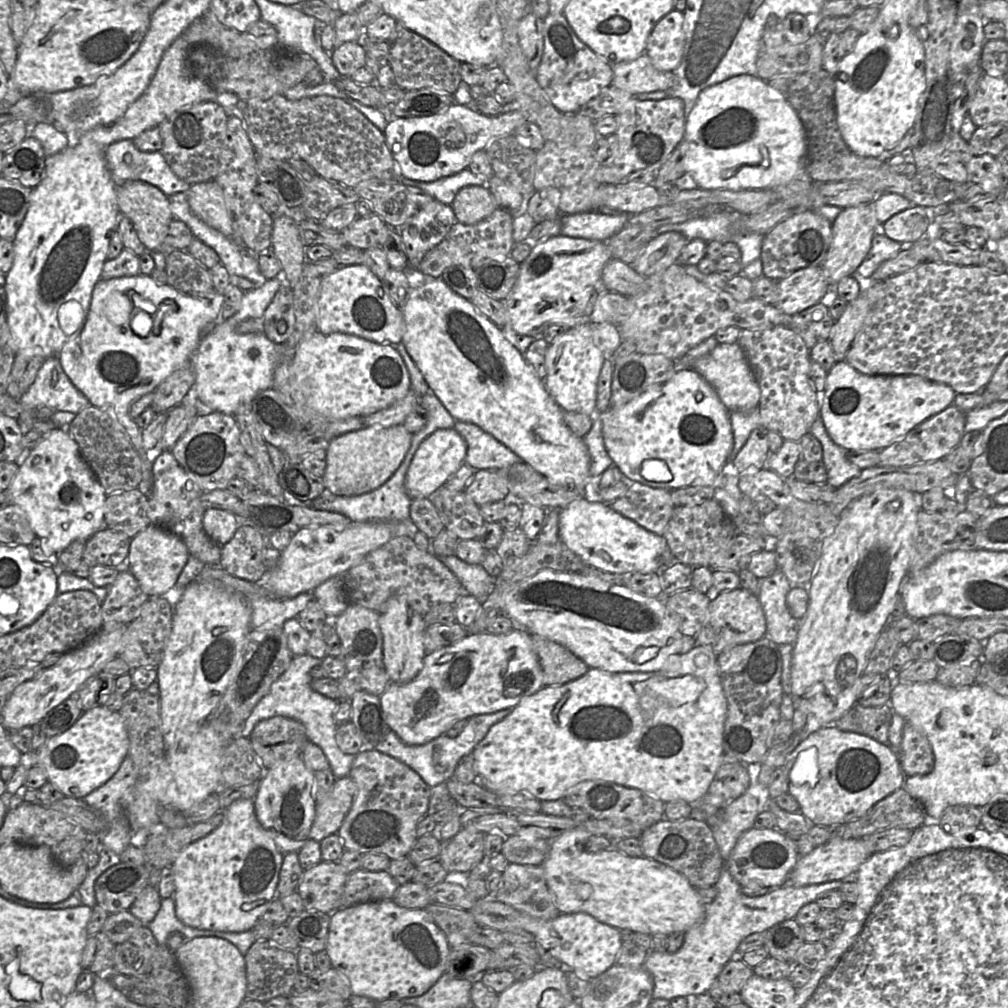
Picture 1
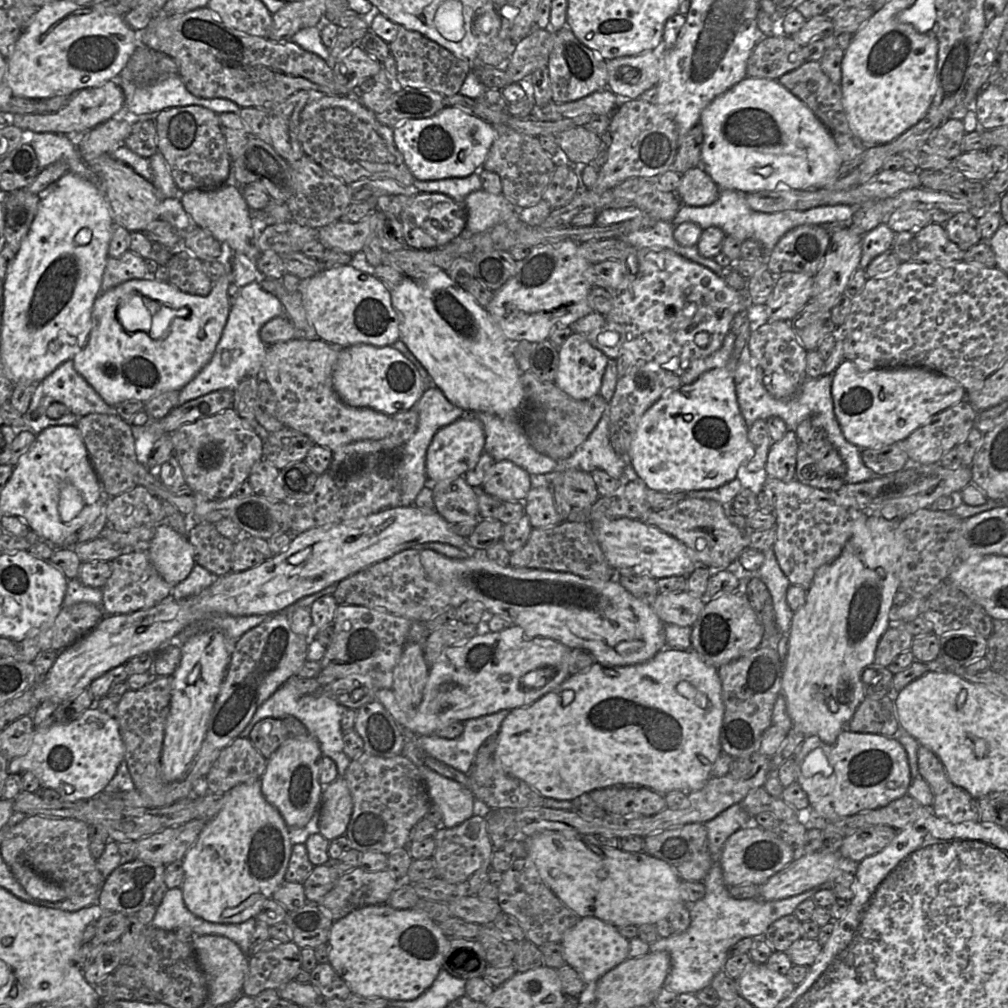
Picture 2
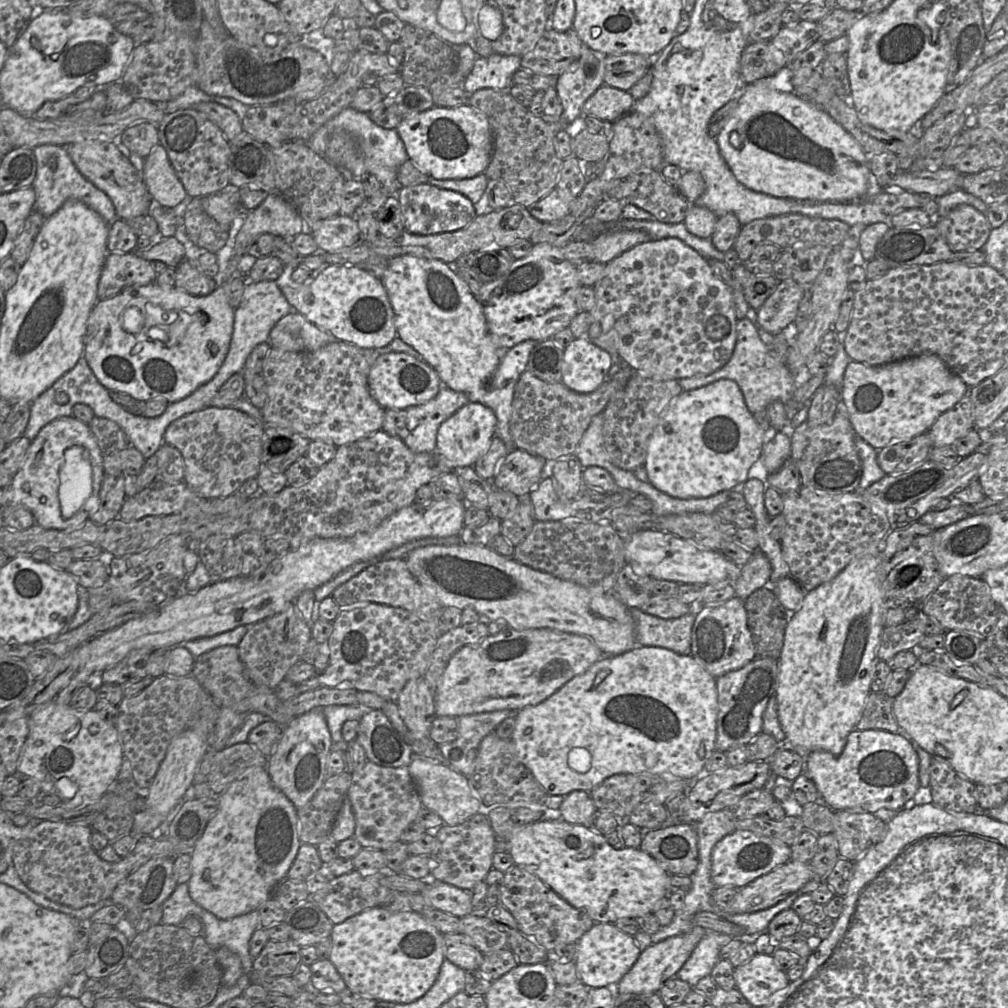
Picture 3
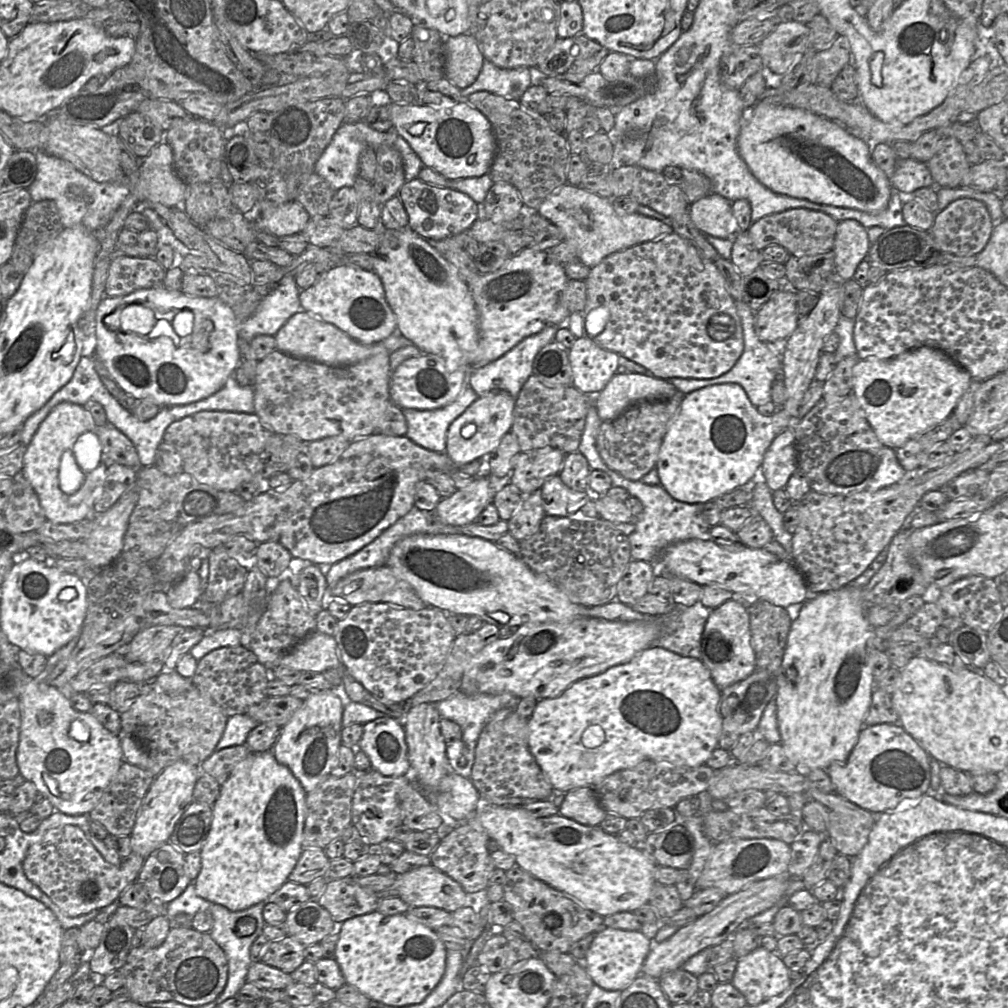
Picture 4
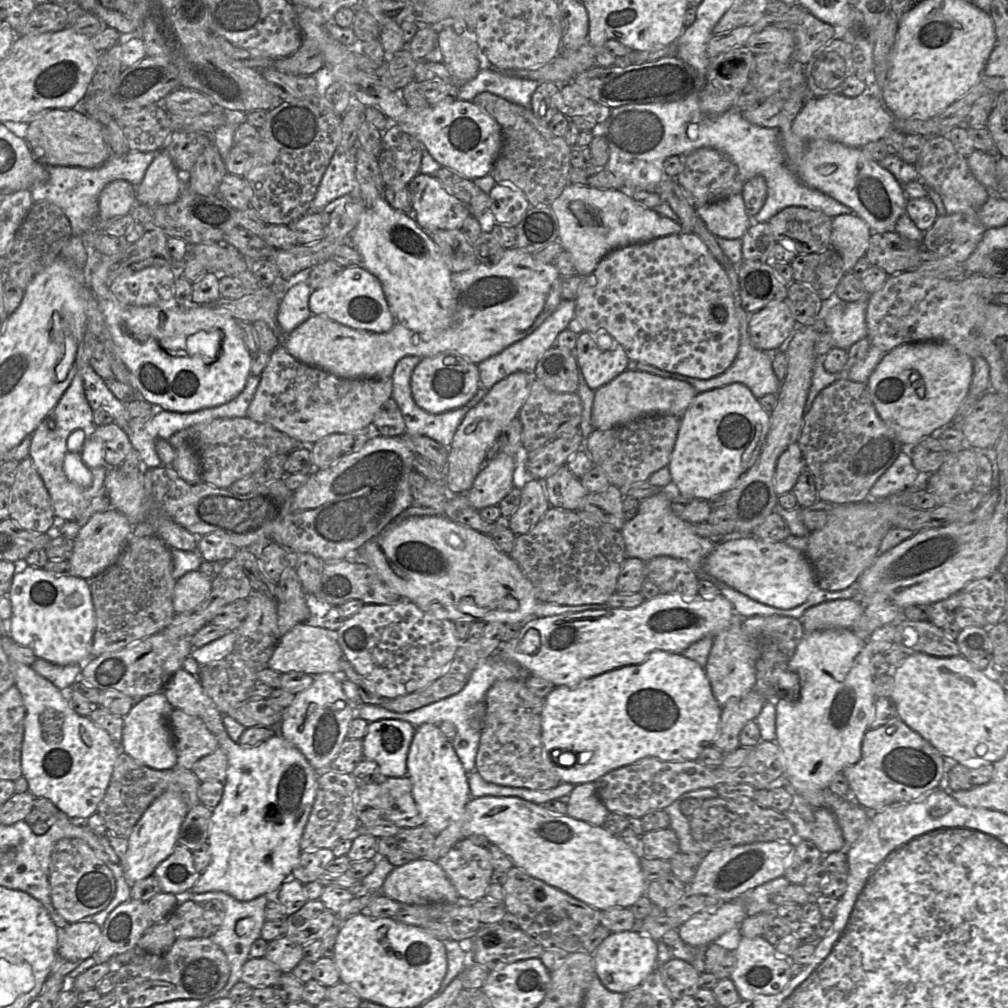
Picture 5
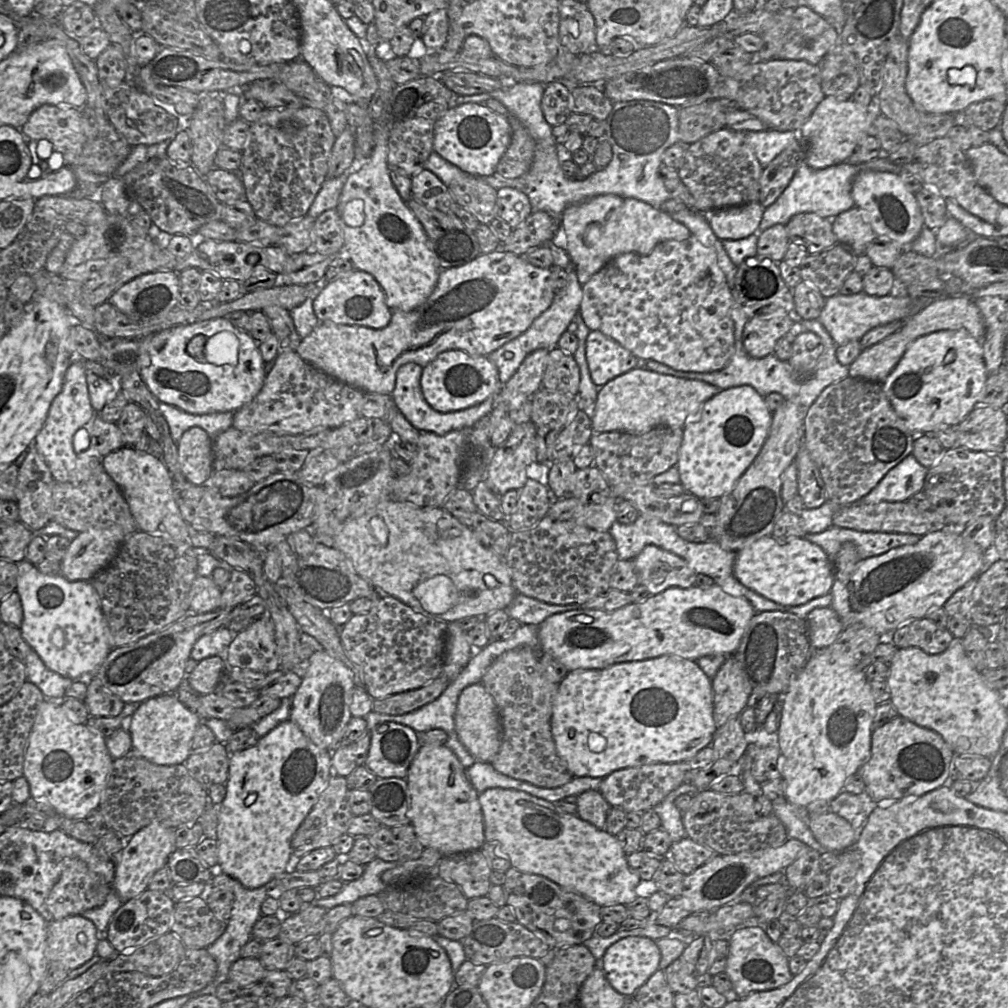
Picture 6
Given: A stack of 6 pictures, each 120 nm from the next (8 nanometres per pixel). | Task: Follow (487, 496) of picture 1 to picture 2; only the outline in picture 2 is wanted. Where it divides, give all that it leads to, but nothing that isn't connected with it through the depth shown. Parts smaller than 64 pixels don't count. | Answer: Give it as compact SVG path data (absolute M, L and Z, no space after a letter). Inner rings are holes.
M495 461L486 472L481 487L502 502L524 503L531 489L531 475L511 461Z

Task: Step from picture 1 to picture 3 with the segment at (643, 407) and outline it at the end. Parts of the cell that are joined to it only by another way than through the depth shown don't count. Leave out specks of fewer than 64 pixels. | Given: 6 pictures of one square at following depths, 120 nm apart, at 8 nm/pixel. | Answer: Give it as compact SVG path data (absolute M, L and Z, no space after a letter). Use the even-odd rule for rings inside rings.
M720 379L684 391L665 410L649 440L644 467L648 481L675 498L706 498L731 491L748 480L748 471L760 459L769 432L755 421L738 384Z

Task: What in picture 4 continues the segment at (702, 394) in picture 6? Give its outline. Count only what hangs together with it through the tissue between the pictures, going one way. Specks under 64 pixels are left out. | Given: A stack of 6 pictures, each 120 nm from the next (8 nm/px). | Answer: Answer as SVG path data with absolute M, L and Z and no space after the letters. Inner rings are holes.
M626 372L623 374L615 374L611 378L605 388L594 396L594 405L601 421L612 421L637 402L645 400L668 400L676 391L676 387L668 380L649 375Z

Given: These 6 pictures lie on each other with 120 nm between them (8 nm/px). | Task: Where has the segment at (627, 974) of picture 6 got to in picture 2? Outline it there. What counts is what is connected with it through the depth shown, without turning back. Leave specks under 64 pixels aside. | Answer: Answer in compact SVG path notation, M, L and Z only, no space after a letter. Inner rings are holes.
M597 917L580 918L575 926L565 932L560 943L566 964L572 966L587 984L595 984L604 974L629 957L629 940L618 932L617 927Z

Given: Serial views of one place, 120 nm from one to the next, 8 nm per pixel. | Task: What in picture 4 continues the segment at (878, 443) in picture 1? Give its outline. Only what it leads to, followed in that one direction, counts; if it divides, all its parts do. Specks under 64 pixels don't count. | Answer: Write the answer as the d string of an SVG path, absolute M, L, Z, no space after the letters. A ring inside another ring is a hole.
M919 347L891 359L859 360L853 368L852 393L880 442L898 449L953 414L971 380L969 372L943 351Z

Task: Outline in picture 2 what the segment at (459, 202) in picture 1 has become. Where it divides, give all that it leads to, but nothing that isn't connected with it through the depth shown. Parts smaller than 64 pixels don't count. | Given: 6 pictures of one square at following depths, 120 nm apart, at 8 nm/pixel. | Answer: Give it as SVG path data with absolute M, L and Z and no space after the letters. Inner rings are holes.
M484 189L473 191L468 194L464 201L467 214L466 231L469 233L480 233L503 223L517 208L503 194L492 194Z

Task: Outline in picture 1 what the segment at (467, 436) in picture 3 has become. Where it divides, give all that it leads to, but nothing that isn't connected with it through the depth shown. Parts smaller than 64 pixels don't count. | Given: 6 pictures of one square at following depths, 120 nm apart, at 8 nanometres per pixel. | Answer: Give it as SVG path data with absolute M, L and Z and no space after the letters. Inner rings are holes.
M454 428L433 432L420 444L408 468L405 478L408 495L412 499L429 498L465 463L466 452L466 442Z

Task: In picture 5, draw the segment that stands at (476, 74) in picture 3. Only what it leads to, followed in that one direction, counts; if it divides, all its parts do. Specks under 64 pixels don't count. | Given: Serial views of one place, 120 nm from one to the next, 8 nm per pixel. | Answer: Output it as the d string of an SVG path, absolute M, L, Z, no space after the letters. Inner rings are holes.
M493 67L483 68L478 72L478 74L472 80L466 83L463 83L459 87L457 99L472 101L476 95L482 92L490 92L512 103L515 103L530 109L531 97L539 84L540 82L536 80L508 76L504 74L502 71Z

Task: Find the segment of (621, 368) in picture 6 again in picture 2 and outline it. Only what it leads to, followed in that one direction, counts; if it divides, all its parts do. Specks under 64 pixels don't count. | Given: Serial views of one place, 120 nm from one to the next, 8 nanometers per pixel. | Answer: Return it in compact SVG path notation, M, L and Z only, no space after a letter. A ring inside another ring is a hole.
M573 332L558 348L559 362L554 383L568 396L587 400L599 394L602 377L609 358L593 347L584 335Z

